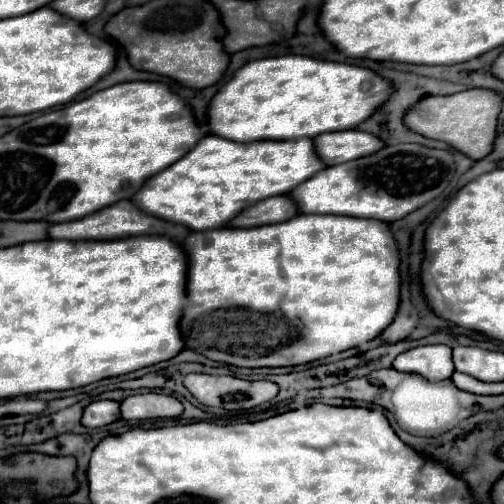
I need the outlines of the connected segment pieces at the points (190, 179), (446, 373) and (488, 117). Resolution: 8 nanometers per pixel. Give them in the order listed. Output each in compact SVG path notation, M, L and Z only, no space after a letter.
M208 134L188 156L146 180L142 190L132 198L144 212L184 224L190 230L224 228L242 210L258 200L288 194L302 180L320 172L326 164L318 158L310 138L296 140L254 140L234 142Z
M436 344L436 346L418 346L412 350L402 352L396 356L392 364L398 372L414 372L422 374L430 382L440 382L452 376L452 350L450 346Z
M482 88L464 90L452 96L428 96L414 104L412 110L408 110L408 114L404 116L404 124L422 136L448 142L472 160L482 160L494 148L500 106L502 94Z

